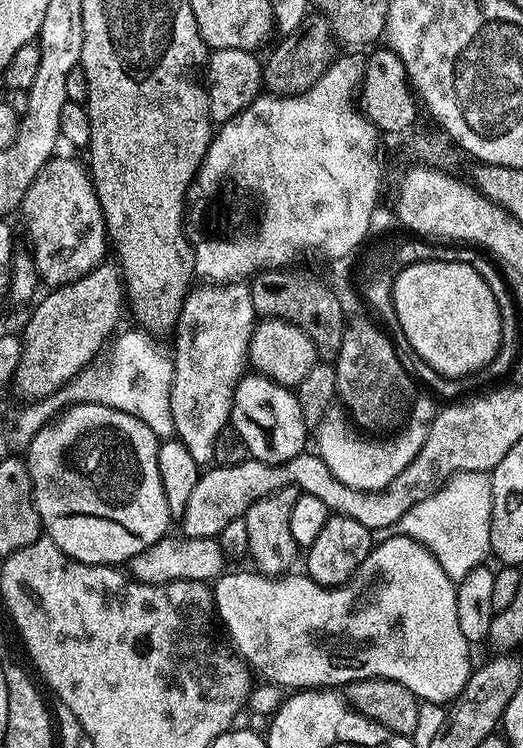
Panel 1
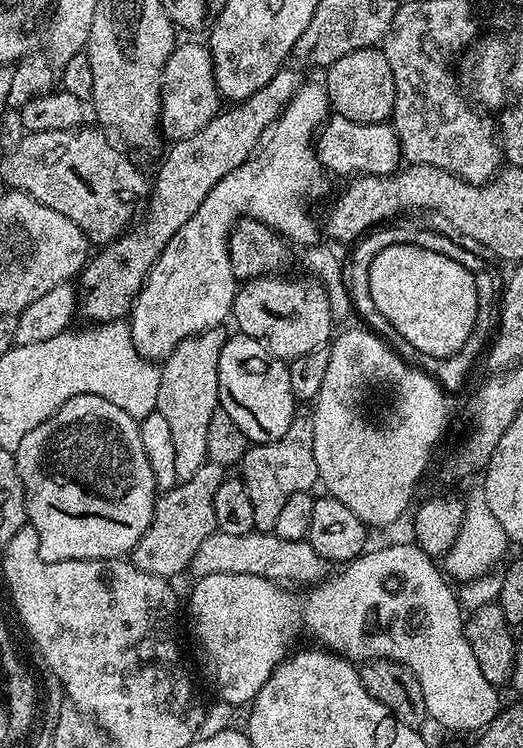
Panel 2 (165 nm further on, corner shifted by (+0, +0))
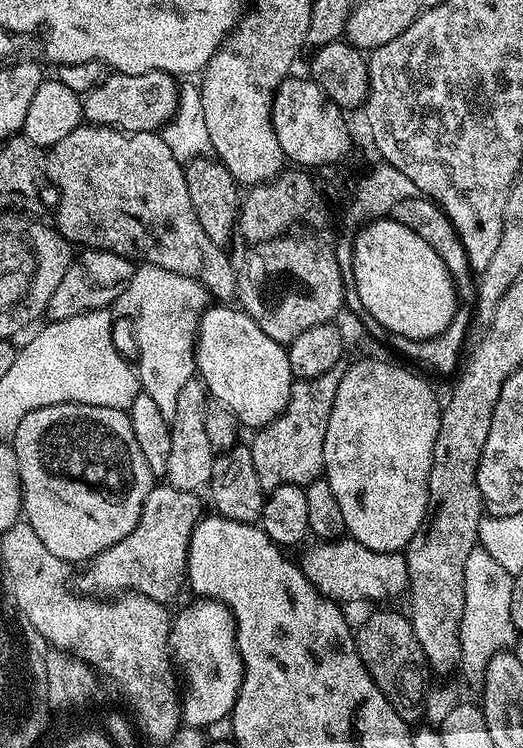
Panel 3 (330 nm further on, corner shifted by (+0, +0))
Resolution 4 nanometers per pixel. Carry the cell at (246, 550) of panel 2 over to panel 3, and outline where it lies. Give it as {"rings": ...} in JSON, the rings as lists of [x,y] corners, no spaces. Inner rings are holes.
{"rings":[[[341,538],[335,542],[316,542],[313,548],[304,552],[304,557],[299,557],[300,568],[306,578],[328,600],[345,602],[344,600],[392,600],[409,591],[408,562],[399,552],[379,552],[362,546],[362,542],[351,538]]]}

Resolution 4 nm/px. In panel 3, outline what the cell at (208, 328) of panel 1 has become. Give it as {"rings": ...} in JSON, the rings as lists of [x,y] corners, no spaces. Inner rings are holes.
{"rings":[[[199,378],[186,382],[186,386],[182,386],[178,393],[178,406],[174,406],[174,418],[170,421],[170,459],[166,461],[166,483],[171,488],[195,493],[207,489],[210,470],[217,458],[217,453],[210,446],[210,438],[206,435],[206,410],[209,403],[208,390]]]}

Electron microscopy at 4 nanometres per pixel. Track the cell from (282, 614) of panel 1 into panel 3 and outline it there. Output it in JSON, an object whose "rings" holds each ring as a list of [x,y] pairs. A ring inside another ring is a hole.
{"rings":[[[211,598],[193,599],[193,604],[188,604],[180,613],[173,615],[170,620],[170,631],[168,633],[168,647],[172,653],[174,667],[178,673],[179,679],[182,681],[182,720],[185,725],[190,727],[201,728],[206,730],[210,725],[219,719],[226,719],[232,715],[232,707],[238,698],[238,690],[242,686],[242,678],[244,677],[244,663],[240,657],[240,651],[236,645],[236,620],[232,617],[231,610],[219,600]]]}

